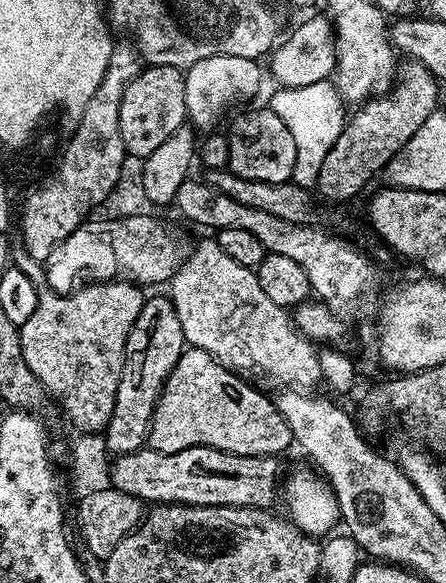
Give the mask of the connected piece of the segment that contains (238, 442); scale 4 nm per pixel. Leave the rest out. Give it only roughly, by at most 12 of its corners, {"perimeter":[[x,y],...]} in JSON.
{"perimeter":[[185,347],[156,399],[147,447],[279,457],[273,397]]}

